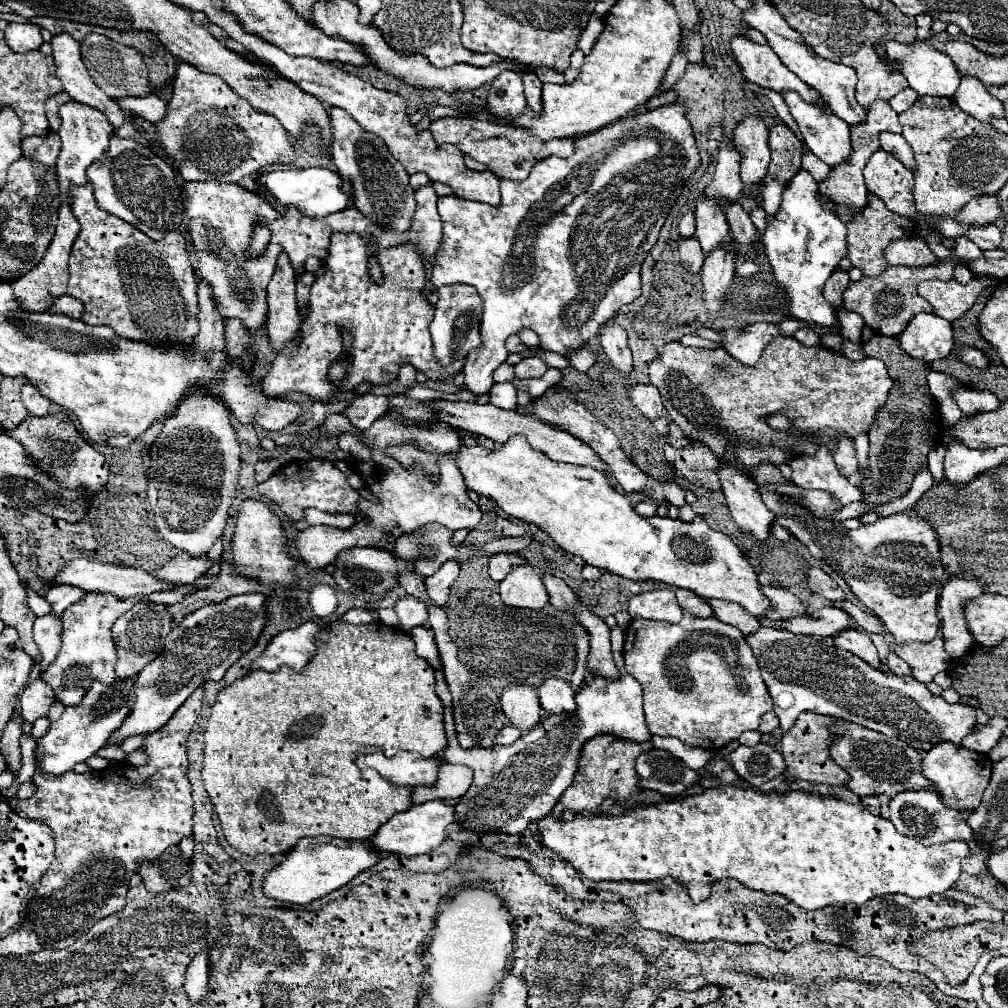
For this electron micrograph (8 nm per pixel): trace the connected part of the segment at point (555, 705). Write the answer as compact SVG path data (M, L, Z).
M546 679L540 689L540 705L546 711L546 715L558 715L558 713L574 713L576 703L574 703L574 691L572 687L562 681L562 679Z

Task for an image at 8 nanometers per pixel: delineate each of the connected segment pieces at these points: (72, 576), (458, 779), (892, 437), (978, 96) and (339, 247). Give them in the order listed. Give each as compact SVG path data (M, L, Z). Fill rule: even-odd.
M88 559L68 561L62 567L62 571L52 579L52 585L58 585L58 583L60 585L68 583L68 585L80 587L80 589L84 589L88 593L112 593L118 599L128 599L128 597L134 597L134 595L150 595L154 591L164 591L164 589L172 589L174 587L174 585L170 585L166 581L160 581L154 575L150 575L146 571L140 571L140 569L118 567L118 565L104 565L104 563L88 561Z
M442 765L438 773L438 783L434 787L416 787L412 793L412 803L424 803L430 799L444 799L448 803L458 801L472 785L472 771L464 765Z
M872 335L872 339L864 343L864 353L868 357L884 361L890 377L894 379L888 401L878 411L878 419L868 431L872 475L862 485L866 493L864 501L880 505L894 497L906 495L914 481L914 475L928 465L930 449L934 449L940 443L940 437L944 437L944 425L936 407L936 399L930 391L926 391L926 375L930 373L930 365L918 363L918 359L910 359L910 355L906 355L906 351L898 347L896 337Z
M962 77L954 101L958 107L962 107L962 111L984 123L992 123L994 119L1004 117L1004 105L992 97L976 77Z
M332 233L330 255L324 261L326 271L322 277L316 277L310 287L310 311L302 323L302 341L290 343L274 359L272 369L262 379L264 395L278 399L290 391L300 391L328 401L336 389L354 389L362 381L372 385L394 381L402 363L424 371L428 379L444 379L462 369L462 361L440 367L432 353L428 325L434 307L420 295L426 285L426 273L416 249L410 245L382 249L378 261L384 271L384 285L374 285L368 277L366 237L356 233ZM340 329L348 329L354 337L354 347L350 351L352 367L344 383L332 385L328 381L328 367L342 355Z

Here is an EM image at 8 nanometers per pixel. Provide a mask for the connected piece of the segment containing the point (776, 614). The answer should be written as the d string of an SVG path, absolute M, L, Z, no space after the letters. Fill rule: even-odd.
M762 587L762 591L774 603L774 609L766 615L768 619L794 619L798 615L806 615L808 613L804 603L794 593L790 593L788 589Z

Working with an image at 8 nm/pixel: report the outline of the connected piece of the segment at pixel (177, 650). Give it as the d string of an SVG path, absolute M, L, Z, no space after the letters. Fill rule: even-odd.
M262 593L234 595L222 603L206 605L182 619L164 641L162 653L146 665L134 683L136 703L118 731L108 739L108 745L124 741L140 733L158 731L168 723L174 711L190 697L190 693L204 681L220 681L230 665L234 665L256 643L264 627L264 599Z

